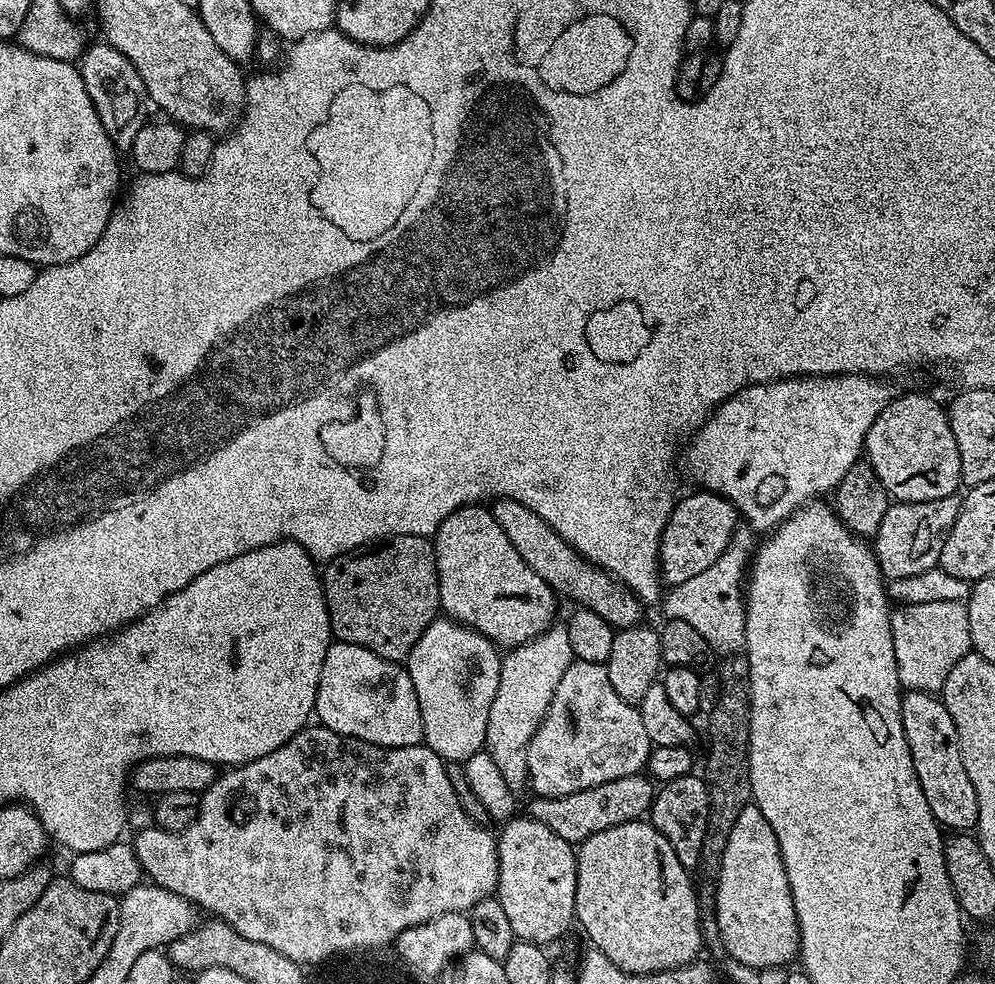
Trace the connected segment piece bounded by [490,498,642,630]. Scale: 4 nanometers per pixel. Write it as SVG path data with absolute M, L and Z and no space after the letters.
M497 498L491 501L490 511L494 522L498 522L506 538L510 538L514 550L522 554L522 562L526 562L542 582L549 584L553 592L561 597L569 596L573 605L602 614L613 629L634 628L641 623L639 598L612 573L592 564L581 552L571 548L549 524L534 514L534 510L522 506L522 502Z

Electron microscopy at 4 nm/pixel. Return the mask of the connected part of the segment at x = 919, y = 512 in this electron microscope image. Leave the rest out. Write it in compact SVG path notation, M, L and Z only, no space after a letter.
M959 495L934 498L930 502L889 503L874 537L876 561L881 577L908 578L910 574L922 574L922 570L937 567L942 554L942 546L960 513Z

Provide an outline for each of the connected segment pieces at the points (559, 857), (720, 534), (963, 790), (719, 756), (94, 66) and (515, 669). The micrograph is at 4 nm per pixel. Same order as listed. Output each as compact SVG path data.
M527 814L517 815L501 828L504 829L498 832L496 841L498 882L494 895L502 902L502 910L506 910L506 918L517 941L549 946L567 934L576 918L576 848L568 844L566 838L558 838L550 826L542 826L542 822Z
M696 491L700 492L690 493L685 500L684 497L677 499L676 508L668 519L666 530L660 539L660 575L663 583L668 586L686 582L686 578L694 578L694 574L702 574L706 566L718 562L718 558L722 558L722 550L726 550L738 523L738 509L731 500L719 496L717 492Z
M905 691L900 697L900 713L904 737L910 746L910 758L914 762L922 794L926 794L926 802L930 802L936 823L945 829L952 828L948 830L956 834L975 829L978 822L978 794L974 794L974 782L970 782L970 774L966 774L966 766L962 766L962 750L958 746L954 718L950 718L950 710L946 710L943 699L931 692Z
M728 654L720 664L720 693L716 705L708 716L708 761L705 762L703 779L708 785L708 821L706 838L702 838L702 854L698 872L706 879L699 881L698 899L701 909L712 910L716 906L716 877L720 874L722 854L726 854L726 838L738 819L738 814L752 800L750 782L750 718L752 717L752 695L750 694L750 666L747 655Z
M107 42L89 43L81 54L78 67L82 74L82 82L86 82L86 94L90 94L90 102L94 102L94 110L98 110L98 122L102 122L102 130L110 138L117 153L131 153L134 138L138 130L146 123L144 104L149 103L148 91L134 66L134 62L125 60L123 54L114 50Z
M564 626L547 628L530 642L503 653L498 690L494 694L494 702L490 702L484 748L490 758L494 758L502 779L514 793L523 793L523 788L529 787L526 750L530 750L530 738L534 738L554 698L554 690L558 690L558 682L562 682L562 674L566 674L573 659L570 634Z

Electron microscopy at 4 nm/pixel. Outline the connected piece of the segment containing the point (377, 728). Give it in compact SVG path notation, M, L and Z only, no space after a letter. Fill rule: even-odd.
M333 642L326 650L326 662L322 662L322 678L318 682L318 694L314 716L319 727L334 730L339 736L349 736L362 742L377 744L380 748L393 748L402 743L400 736L400 712L419 713L418 694L414 694L414 682L410 682L407 667L383 660L378 654L362 646Z

